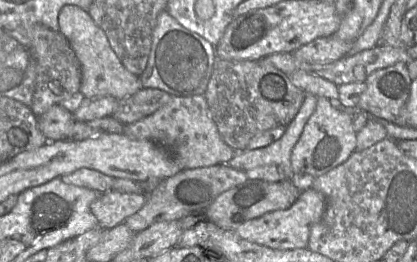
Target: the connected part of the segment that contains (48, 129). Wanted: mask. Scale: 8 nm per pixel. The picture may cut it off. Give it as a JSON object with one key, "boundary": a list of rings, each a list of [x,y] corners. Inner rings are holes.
{"boundary":[[[52,105],[46,112],[37,117],[37,123],[47,142],[53,142],[67,139],[76,120],[73,113],[65,108]]]}

